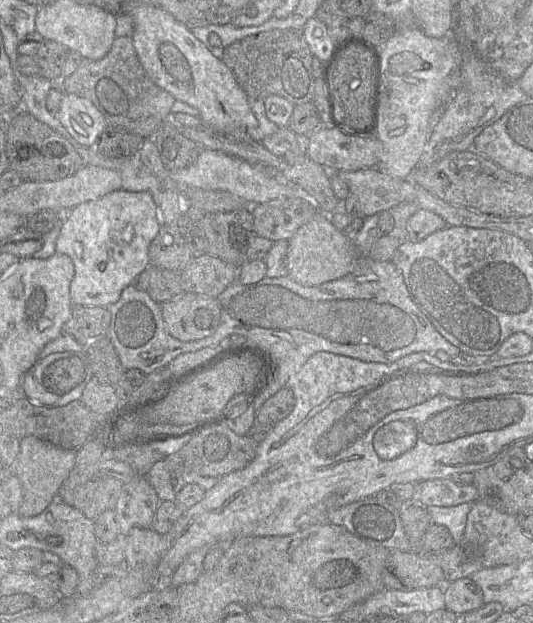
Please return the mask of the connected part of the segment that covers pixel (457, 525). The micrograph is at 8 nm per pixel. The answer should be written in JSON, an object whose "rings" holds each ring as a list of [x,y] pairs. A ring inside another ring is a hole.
{"rings":[[[462,503],[456,506],[428,506],[427,512],[434,524],[445,526],[453,540],[457,544],[461,541],[466,523],[467,516],[473,507],[473,503]]]}

